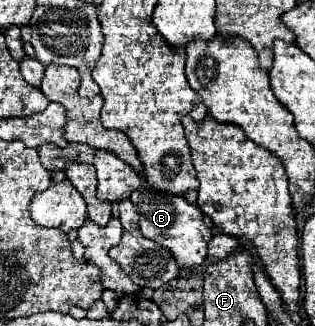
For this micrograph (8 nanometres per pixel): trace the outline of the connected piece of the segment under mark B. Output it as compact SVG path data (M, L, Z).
M142 182L140 188L136 188L132 192L130 200L134 204L138 204L140 232L150 240L168 246L168 250L174 254L180 268L194 268L206 260L206 256L208 256L206 248L208 248L208 240L212 238L212 232L204 224L204 216L198 206L188 204L186 198L182 198L182 196L154 190L146 182Z

